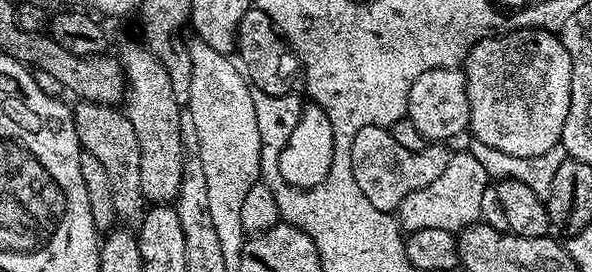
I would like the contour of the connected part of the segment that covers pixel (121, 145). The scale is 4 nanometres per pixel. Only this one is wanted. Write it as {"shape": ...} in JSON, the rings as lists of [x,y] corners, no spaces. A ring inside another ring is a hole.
{"shape":[[[84,101],[76,105],[78,107],[72,108],[75,133],[83,150],[98,158],[108,174],[117,223],[129,229],[140,227],[147,210],[147,200],[139,173],[139,137],[135,137],[135,125],[131,125],[128,115],[116,106]]]}

